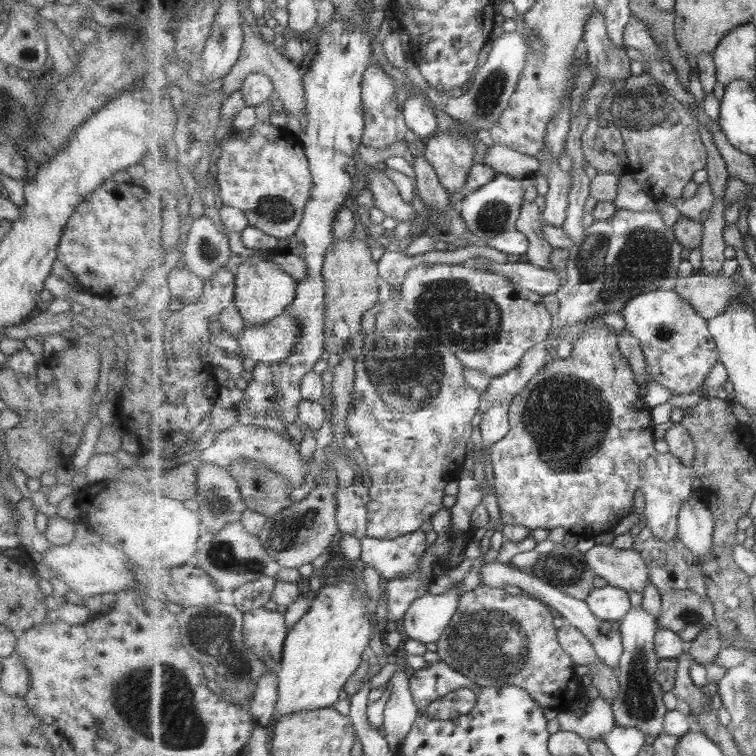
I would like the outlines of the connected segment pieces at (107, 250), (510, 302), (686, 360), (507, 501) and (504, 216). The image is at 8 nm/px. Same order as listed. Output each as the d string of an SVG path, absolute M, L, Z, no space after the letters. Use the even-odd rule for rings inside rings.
M124 177L105 179L83 198L64 225L57 242L57 260L63 263L77 283L89 293L111 299L133 293L147 276L162 273L174 254L174 238L168 230L168 218L162 197L155 199L139 185L131 185Z
M421 264L415 269L411 269L405 283L402 285L402 298L403 303L407 309L409 309L415 316L422 320L424 325L427 325L429 332L442 344L445 348L449 348L451 352L459 358L467 369L477 369L486 372L490 377L496 377L519 366L523 356L535 347L535 344L541 344L549 339L550 330L555 323L555 317L551 314L550 309L546 307L545 297L540 293L535 293L530 289L521 289L515 282L511 281L511 278L506 275L497 275L491 272L487 272L483 269L476 270L470 266L461 265L449 265L449 264Z
M657 289L630 300L622 313L626 320L626 332L641 342L653 380L673 394L693 394L702 390L701 386L704 386L707 375L720 362L720 352L710 334L709 321L698 313L690 301L685 300L674 289Z
M594 319L588 329L582 334L579 341L573 343L572 354L566 359L555 359L552 363L544 366L541 372L538 372L529 384L515 396L510 406L510 425L511 430L508 435L495 443L491 450L491 459L493 461L494 492L501 509L500 522L511 526L521 525L529 528L532 533L537 528L545 528L548 531L553 528L564 528L571 535L579 537L595 537L601 533L617 532L625 527L631 520L633 512L633 496L640 490L644 497L643 518L646 521L646 527L651 528L657 538L664 541L670 541L678 536L679 513L682 510L683 503L695 493L693 482L695 482L696 470L694 467L686 464L675 455L669 452L661 453L655 450L655 426L653 425L653 416L651 416L651 407L649 407L641 395L641 388L636 382L634 369L624 354L619 350L619 336L607 329L605 324L596 324Z
M497 174L489 184L482 186L477 192L473 192L463 199L459 207L469 231L475 237L488 241L501 236L503 232L516 230L517 222L521 217L526 183L527 181L524 179Z

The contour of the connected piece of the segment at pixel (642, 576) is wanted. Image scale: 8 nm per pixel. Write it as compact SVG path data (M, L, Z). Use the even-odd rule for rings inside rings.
M594 545L586 552L587 564L595 571L597 576L603 577L607 584L615 585L627 592L643 594L650 582L650 569L642 557L642 553L633 549L620 549L615 545Z

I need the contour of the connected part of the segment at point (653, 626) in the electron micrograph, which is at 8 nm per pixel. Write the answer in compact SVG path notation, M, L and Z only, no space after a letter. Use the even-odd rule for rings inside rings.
M641 604L638 607L631 607L626 618L620 621L620 627L624 653L617 669L623 691L612 702L615 722L617 726L637 728L656 739L665 734L664 725L668 714L663 702L662 685L656 680L660 663L655 644L655 637L661 629L659 619Z

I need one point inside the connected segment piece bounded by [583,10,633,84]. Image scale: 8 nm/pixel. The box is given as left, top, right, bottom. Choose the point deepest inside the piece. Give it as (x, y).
(610, 62)

